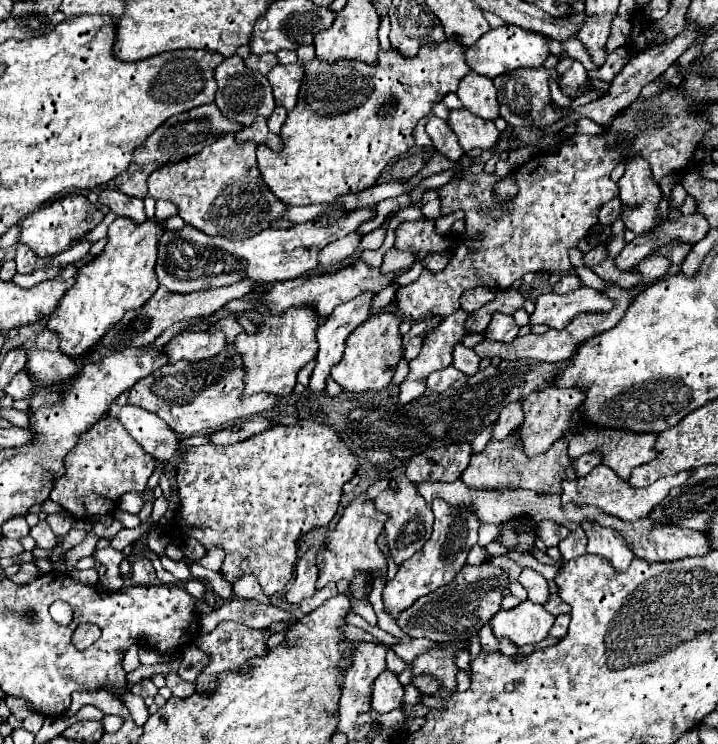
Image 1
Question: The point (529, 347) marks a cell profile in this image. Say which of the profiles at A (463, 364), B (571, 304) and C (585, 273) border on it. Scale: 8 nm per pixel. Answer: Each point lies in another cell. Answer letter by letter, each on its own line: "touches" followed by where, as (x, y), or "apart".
A: touches (477, 354)
B: touches (589, 311)
C: touches (606, 287)

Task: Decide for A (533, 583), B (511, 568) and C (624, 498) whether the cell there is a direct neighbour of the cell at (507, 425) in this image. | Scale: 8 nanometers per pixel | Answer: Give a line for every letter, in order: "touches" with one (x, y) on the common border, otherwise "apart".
A: apart
B: apart
C: apart

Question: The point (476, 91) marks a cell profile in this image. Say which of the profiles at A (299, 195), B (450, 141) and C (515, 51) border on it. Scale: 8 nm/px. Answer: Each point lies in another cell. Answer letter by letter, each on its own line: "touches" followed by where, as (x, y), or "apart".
A: touches (460, 81)
B: apart
C: touches (481, 74)

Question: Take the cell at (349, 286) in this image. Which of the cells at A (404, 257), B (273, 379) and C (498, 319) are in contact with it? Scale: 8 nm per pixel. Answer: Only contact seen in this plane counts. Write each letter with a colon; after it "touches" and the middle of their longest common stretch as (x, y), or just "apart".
A: touches (388, 273)
B: touches (289, 307)
C: apart

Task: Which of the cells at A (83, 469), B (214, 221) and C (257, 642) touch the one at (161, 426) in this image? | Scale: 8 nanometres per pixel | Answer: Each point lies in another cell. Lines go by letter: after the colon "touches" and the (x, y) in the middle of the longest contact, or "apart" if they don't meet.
A: touches (127, 430)
B: apart
C: apart

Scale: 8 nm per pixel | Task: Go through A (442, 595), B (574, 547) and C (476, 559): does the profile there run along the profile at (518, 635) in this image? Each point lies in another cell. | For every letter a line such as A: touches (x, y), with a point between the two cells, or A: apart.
A: touches (495, 613)
B: apart
C: apart

